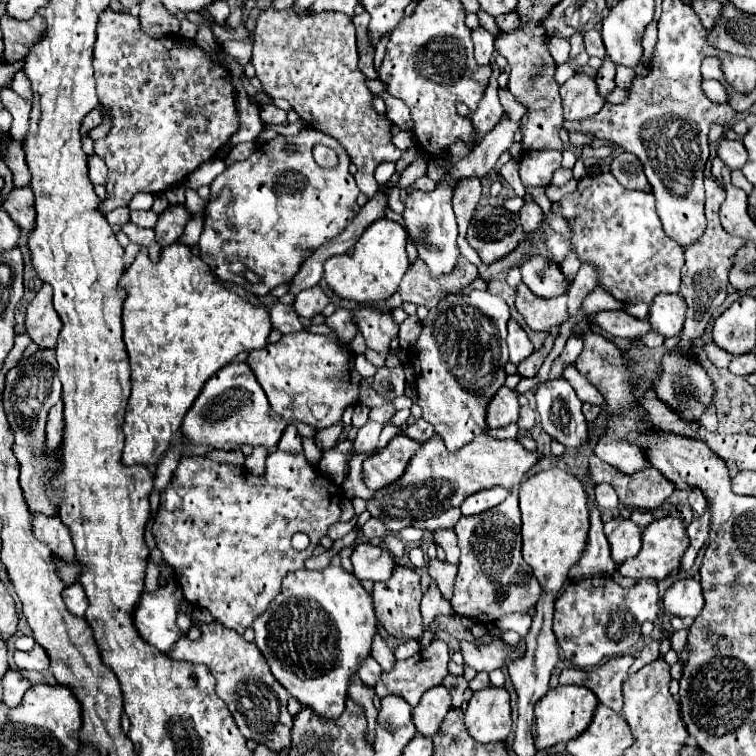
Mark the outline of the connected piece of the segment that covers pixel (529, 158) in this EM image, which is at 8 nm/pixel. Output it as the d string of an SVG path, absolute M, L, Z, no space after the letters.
M525 151L519 177L523 187L547 187L553 173L561 167L561 151Z

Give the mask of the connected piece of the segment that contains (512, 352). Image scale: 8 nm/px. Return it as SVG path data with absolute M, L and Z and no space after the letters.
M509 319L507 345L509 345L509 361L511 363L521 363L533 353L533 345L531 345L527 333L519 327L519 323L515 319Z

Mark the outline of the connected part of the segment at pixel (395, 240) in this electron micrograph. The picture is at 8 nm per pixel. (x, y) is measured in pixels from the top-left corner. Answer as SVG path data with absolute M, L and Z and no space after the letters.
M387 217L377 219L369 229L365 229L365 233L351 251L343 255L333 255L325 261L323 279L329 285L329 289L341 299L351 299L357 303L383 301L399 289L399 283L405 271L409 269L405 243L407 243L407 231L399 223Z

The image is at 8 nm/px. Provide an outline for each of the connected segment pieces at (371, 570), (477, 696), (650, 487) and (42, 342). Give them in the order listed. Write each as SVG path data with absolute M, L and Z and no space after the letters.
M357 543L351 555L353 573L359 581L387 581L395 567L391 553L383 547L375 547L371 543Z
M503 687L475 691L465 711L465 727L479 743L501 743L511 733L509 693Z
M595 455L589 457L589 475L595 483L609 483L619 495L623 507L653 511L663 505L667 497L675 491L673 483L665 479L657 469L647 467L633 475L625 475L615 467L609 467Z
M43 283L35 299L27 305L27 333L39 347L53 349L57 345L57 335L61 331L61 319L51 303L51 287Z

